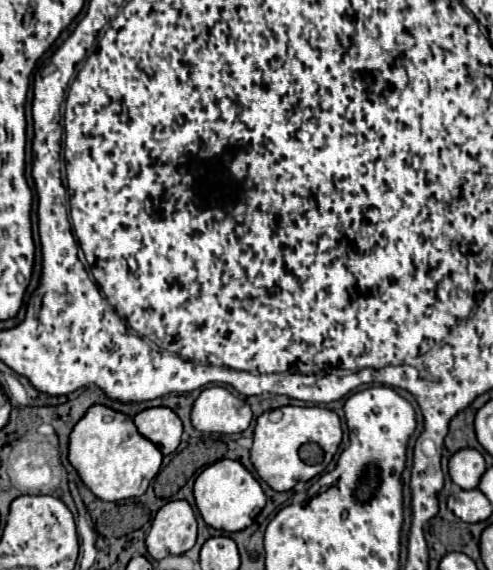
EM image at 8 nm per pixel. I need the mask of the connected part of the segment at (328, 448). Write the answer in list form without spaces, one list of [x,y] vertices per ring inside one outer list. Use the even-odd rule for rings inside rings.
[[[285,405],[281,411],[283,417],[279,421],[271,421],[267,413],[257,417],[253,429],[251,463],[271,489],[289,491],[297,481],[309,481],[327,469],[337,453],[343,431],[337,413],[327,407]]]

